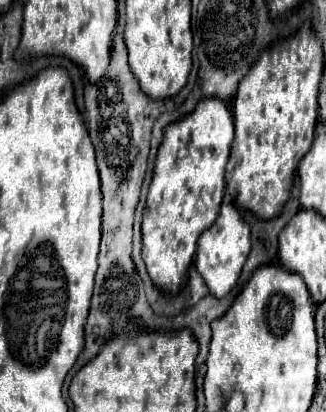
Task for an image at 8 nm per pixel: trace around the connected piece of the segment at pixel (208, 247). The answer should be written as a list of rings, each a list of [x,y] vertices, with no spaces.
[[[224,201],[214,225],[200,235],[194,261],[198,273],[202,275],[214,297],[224,297],[236,285],[248,253],[250,253],[250,227],[246,221],[242,221],[236,207],[230,201]]]

